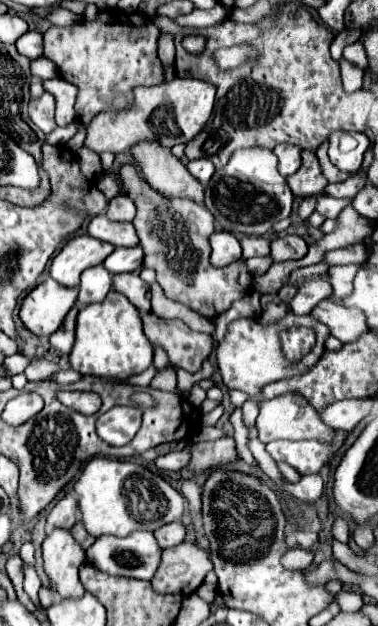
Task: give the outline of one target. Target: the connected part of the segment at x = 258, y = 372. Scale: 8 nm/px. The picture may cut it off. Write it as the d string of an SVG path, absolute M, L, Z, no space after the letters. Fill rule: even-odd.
M288 314L284 320L280 320L274 326L268 326L268 328L260 326L258 320L240 318L230 324L226 338L218 344L216 364L218 364L218 370L222 372L222 380L228 388L244 390L250 394L250 398L254 398L260 394L260 390L268 382L272 382L272 378L290 378L290 376L304 374L306 370L310 370L320 360L320 356L324 352L324 342L328 336L330 336L330 330L324 324L320 324L318 320L314 320L310 314L308 316ZM292 326L308 326L316 334L316 346L300 362L288 362L288 358L284 358L284 352L280 350L280 332L284 332Z

